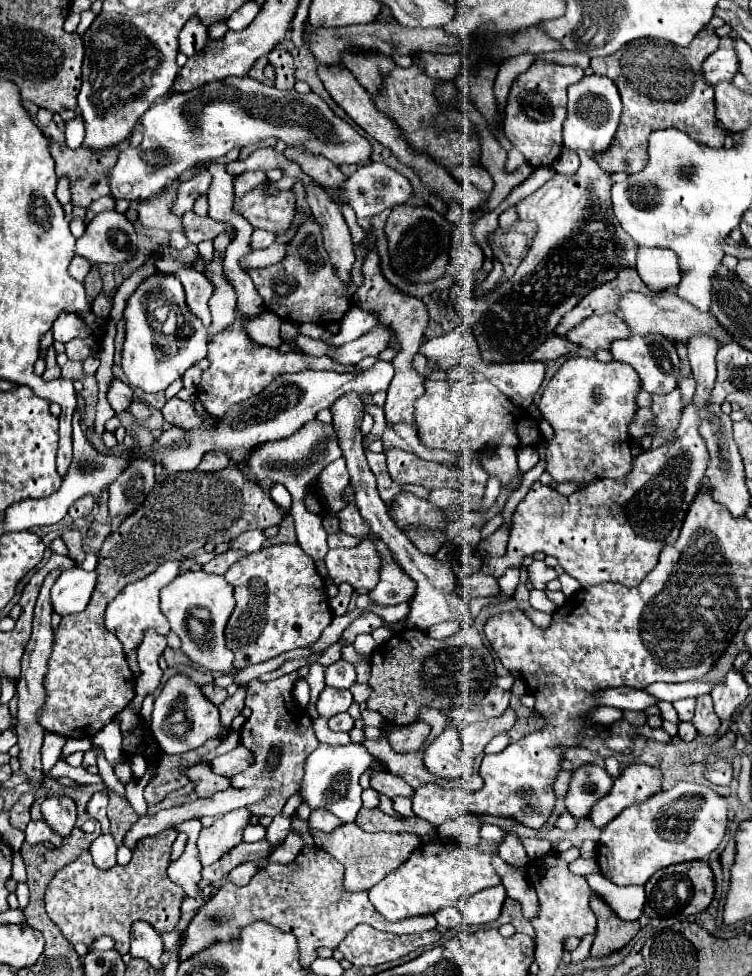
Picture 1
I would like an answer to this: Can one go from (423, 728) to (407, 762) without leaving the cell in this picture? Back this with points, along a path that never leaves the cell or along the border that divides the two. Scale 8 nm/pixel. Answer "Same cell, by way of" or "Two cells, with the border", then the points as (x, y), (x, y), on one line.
Two cells, with the border (394, 727), (387, 736), (387, 742), (394, 751), (400, 754), (418, 752), (422, 749)

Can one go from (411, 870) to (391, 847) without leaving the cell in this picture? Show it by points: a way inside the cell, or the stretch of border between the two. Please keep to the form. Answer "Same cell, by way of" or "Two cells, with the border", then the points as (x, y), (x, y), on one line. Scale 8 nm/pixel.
Two cells, with the border (369, 890), (374, 885), (381, 883), (382, 879), (386, 878), (386, 875), (401, 867), (402, 863), (405, 863), (409, 856), (423, 845)

